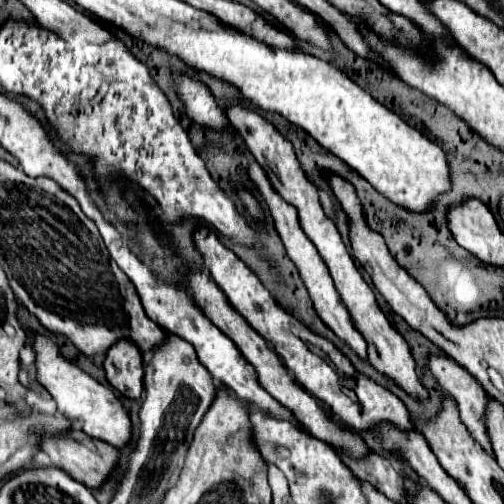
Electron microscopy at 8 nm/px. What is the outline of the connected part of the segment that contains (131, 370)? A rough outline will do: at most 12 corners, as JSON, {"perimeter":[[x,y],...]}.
{"perimeter":[[131,340],[105,354],[105,374],[127,398],[143,390],[143,354]]}

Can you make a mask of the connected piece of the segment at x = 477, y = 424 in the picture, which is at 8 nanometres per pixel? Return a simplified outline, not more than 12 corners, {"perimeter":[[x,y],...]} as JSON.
{"perimeter":[[443,352],[429,356],[439,386],[457,400],[471,436],[491,454],[487,394]]}

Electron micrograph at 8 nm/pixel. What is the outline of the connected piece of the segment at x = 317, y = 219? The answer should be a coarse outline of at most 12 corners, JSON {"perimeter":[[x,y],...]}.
{"perimeter":[[227,116],[329,268],[367,358],[427,398],[403,336],[389,324],[323,212],[293,146],[263,116]]}

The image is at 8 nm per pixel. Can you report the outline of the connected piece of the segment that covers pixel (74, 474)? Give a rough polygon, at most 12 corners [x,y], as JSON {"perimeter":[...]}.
{"perimeter":[[85,432],[45,436],[51,464],[101,488],[119,450]]}

